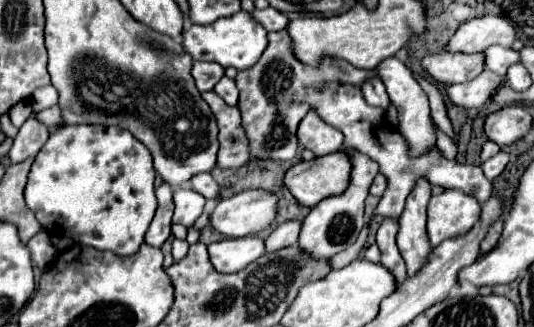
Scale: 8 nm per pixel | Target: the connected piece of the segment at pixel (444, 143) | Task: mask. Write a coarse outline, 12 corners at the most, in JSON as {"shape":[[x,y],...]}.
{"shape":[[437,126],[437,146],[445,158],[453,160],[457,154],[455,144],[447,134],[439,132]]}

